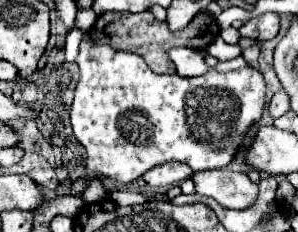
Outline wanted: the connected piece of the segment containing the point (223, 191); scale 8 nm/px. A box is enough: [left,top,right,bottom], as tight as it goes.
[193,170,257,210]

